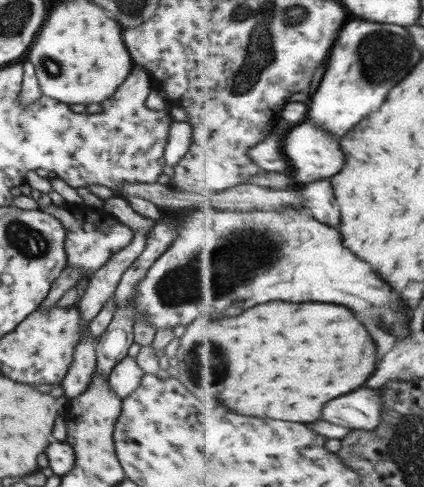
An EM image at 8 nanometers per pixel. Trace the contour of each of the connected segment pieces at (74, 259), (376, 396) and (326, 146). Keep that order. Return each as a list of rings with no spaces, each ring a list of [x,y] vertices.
[[[51,203],[38,209],[61,222],[63,229],[65,229],[63,248],[66,254],[66,266],[78,268],[85,278],[89,278],[96,270],[99,270],[114,252],[127,246],[133,236],[132,230],[119,224],[117,220],[113,220],[114,218],[103,208],[95,208],[83,203],[64,203],[59,207]]]
[[[359,388],[349,396],[341,396],[341,400],[329,402],[323,420],[352,430],[375,430],[381,424],[383,403],[380,390]]]
[[[311,119],[290,127],[284,135],[283,142],[285,142],[283,144],[284,151],[291,168],[290,173],[293,174],[299,184],[331,178],[331,176],[339,174],[345,166],[345,154],[339,146],[339,140],[333,134],[321,130],[319,125],[315,126]]]

